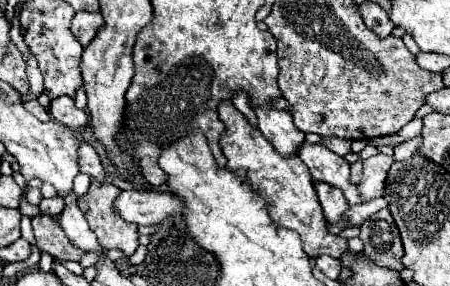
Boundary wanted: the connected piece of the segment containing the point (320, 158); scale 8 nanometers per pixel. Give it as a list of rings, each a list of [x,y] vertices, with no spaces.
[[[302,142],[296,154],[310,168],[312,180],[332,184],[344,192],[348,204],[360,204],[362,198],[358,194],[358,186],[350,184],[350,164],[342,156],[334,154],[322,144],[308,142]]]

